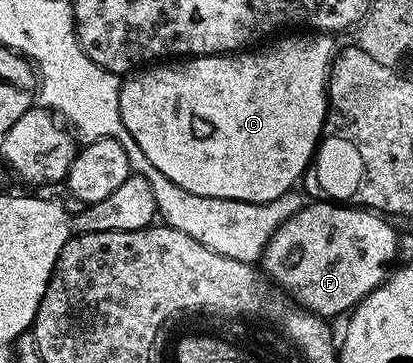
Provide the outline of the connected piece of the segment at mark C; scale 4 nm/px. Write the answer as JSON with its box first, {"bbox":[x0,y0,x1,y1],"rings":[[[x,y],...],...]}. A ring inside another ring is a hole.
{"bbox":[119,31,337,203],"rings":[[[299,31],[296,34],[296,37],[280,36],[278,38],[280,41],[268,49],[255,47],[250,51],[220,53],[214,57],[171,59],[166,63],[151,63],[132,72],[119,86],[119,110],[129,135],[137,139],[137,147],[141,147],[145,159],[149,159],[149,163],[153,163],[153,167],[157,167],[161,175],[173,179],[177,187],[193,191],[193,195],[205,195],[213,199],[237,199],[245,203],[269,203],[281,195],[292,192],[296,188],[299,176],[306,169],[308,172],[317,152],[319,138],[323,136],[323,123],[327,120],[327,79],[331,71],[333,54],[337,49],[337,45],[331,42],[334,40],[328,34],[318,31]]]}

